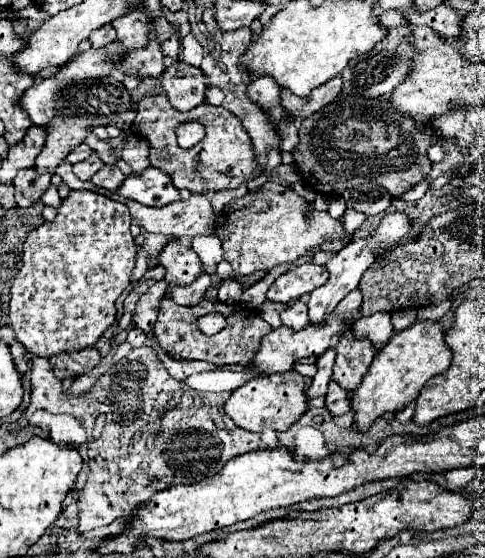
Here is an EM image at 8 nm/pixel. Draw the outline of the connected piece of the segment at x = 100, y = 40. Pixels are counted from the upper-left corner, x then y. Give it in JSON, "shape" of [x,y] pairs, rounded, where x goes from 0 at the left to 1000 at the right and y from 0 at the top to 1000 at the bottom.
{"shape":[[[214,45],[214,48],[206,48],[206,52],[198,52],[198,56],[190,56],[190,63],[181,66],[181,73],[190,77],[190,84],[214,84],[214,81],[223,81],[223,77],[231,77],[231,73],[241,70],[241,61],[231,45]]]}

